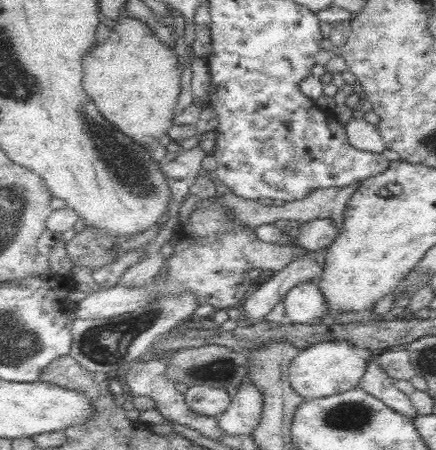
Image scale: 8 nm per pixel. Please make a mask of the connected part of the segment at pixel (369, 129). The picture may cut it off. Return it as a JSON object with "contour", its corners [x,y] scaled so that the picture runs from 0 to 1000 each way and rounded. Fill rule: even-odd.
{"contour":[[[810,262],[791,278],[791,298],[807,327],[844,340],[876,342],[885,327],[881,311],[858,276],[833,262]]]}

